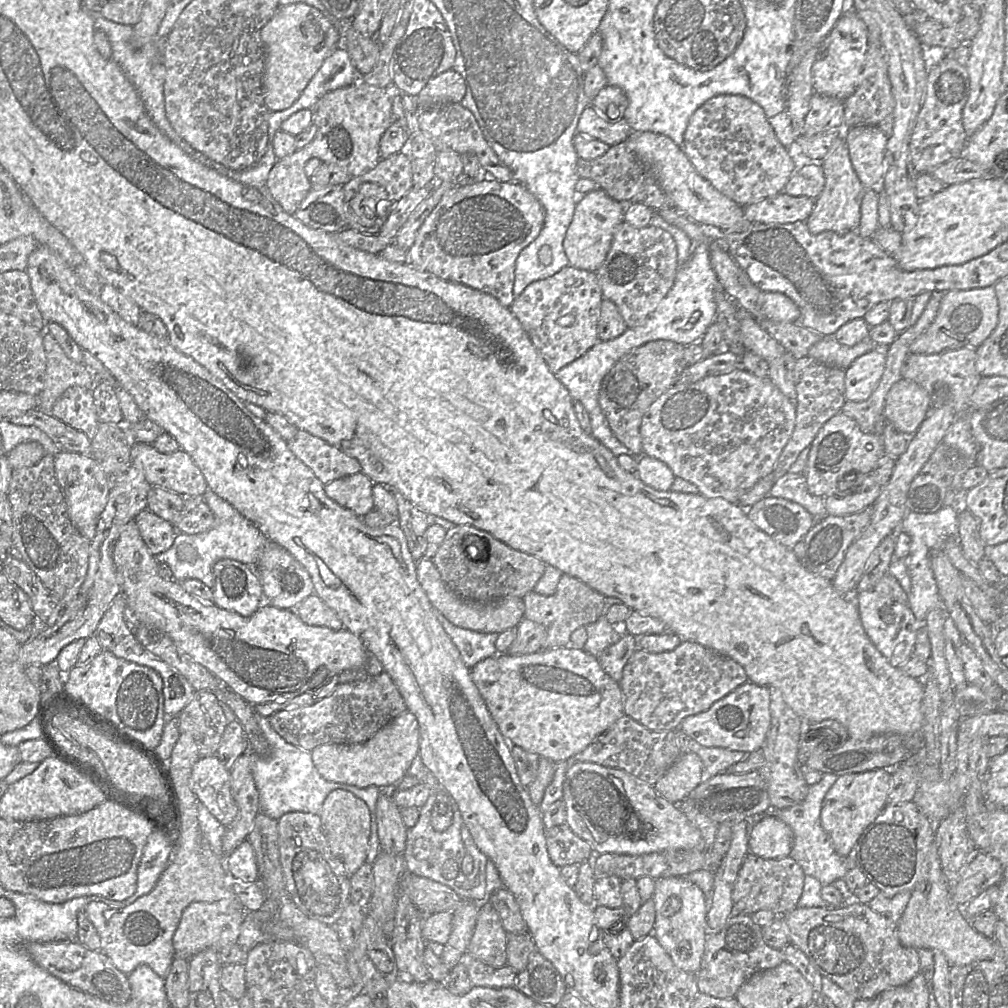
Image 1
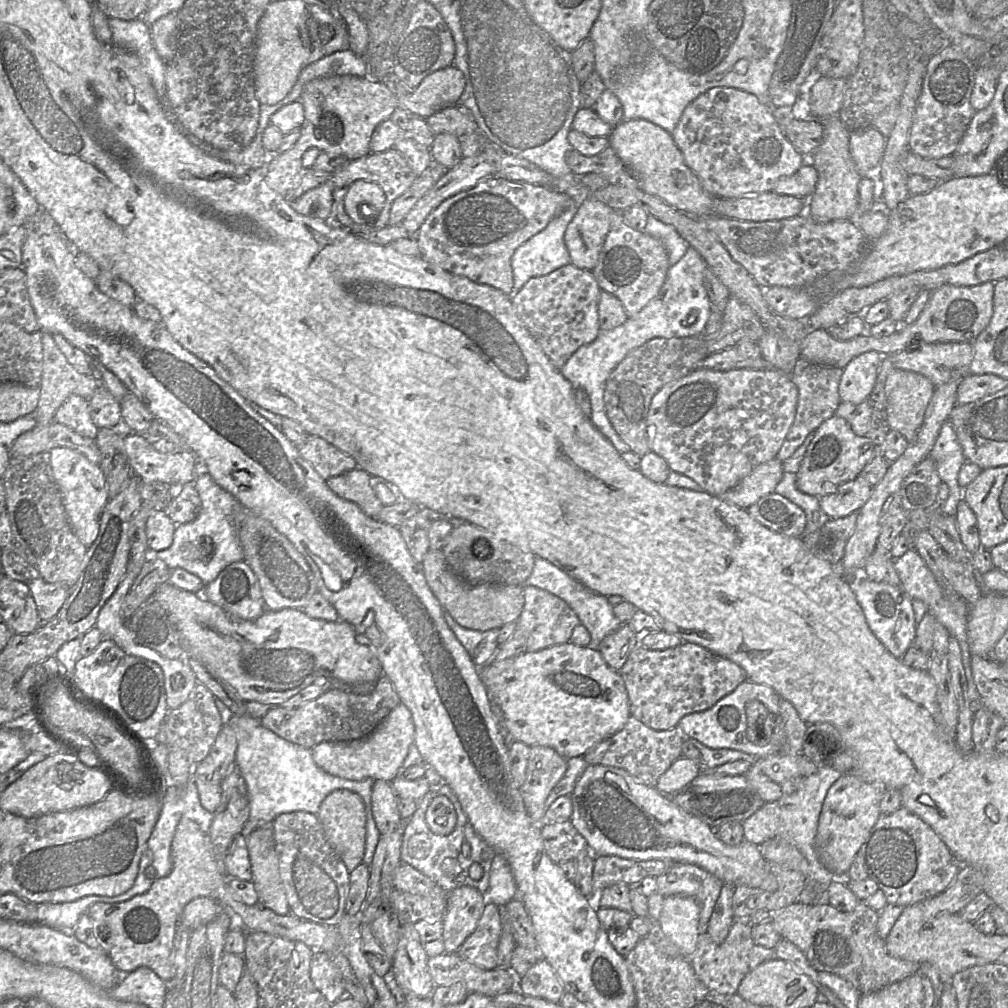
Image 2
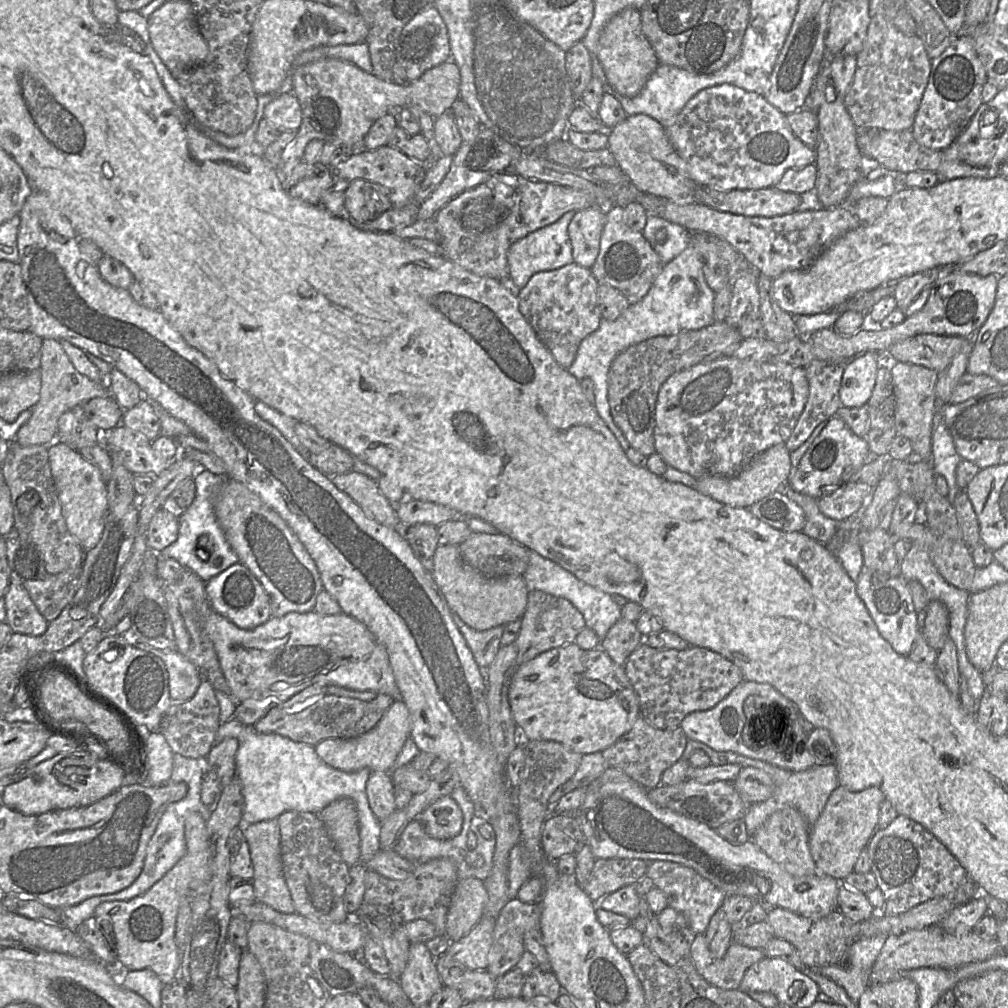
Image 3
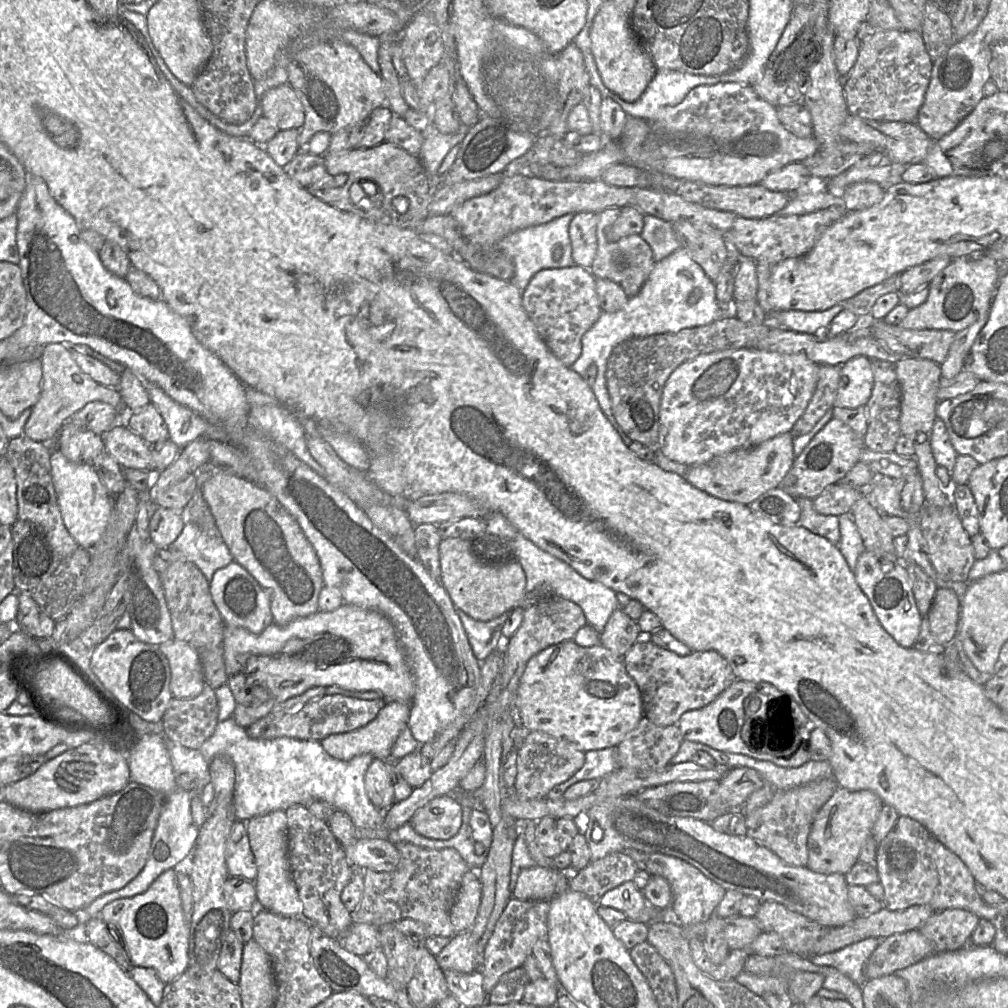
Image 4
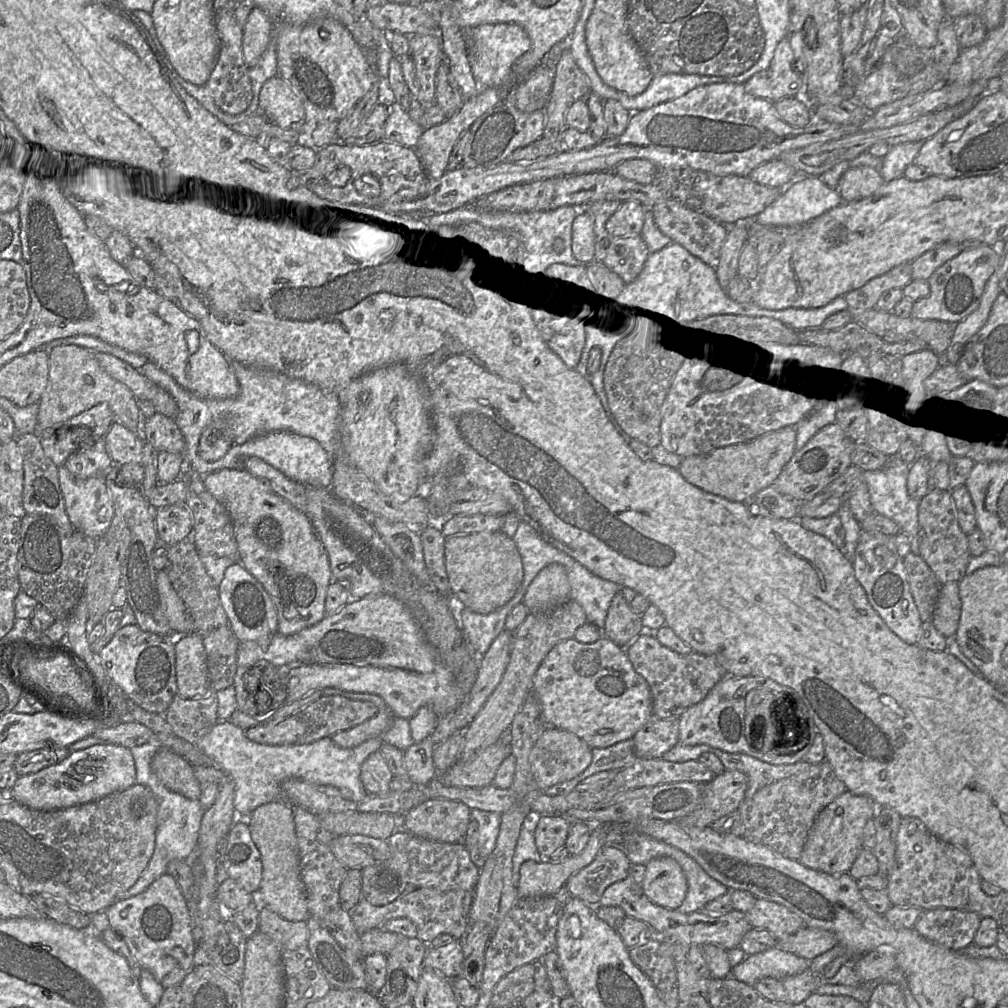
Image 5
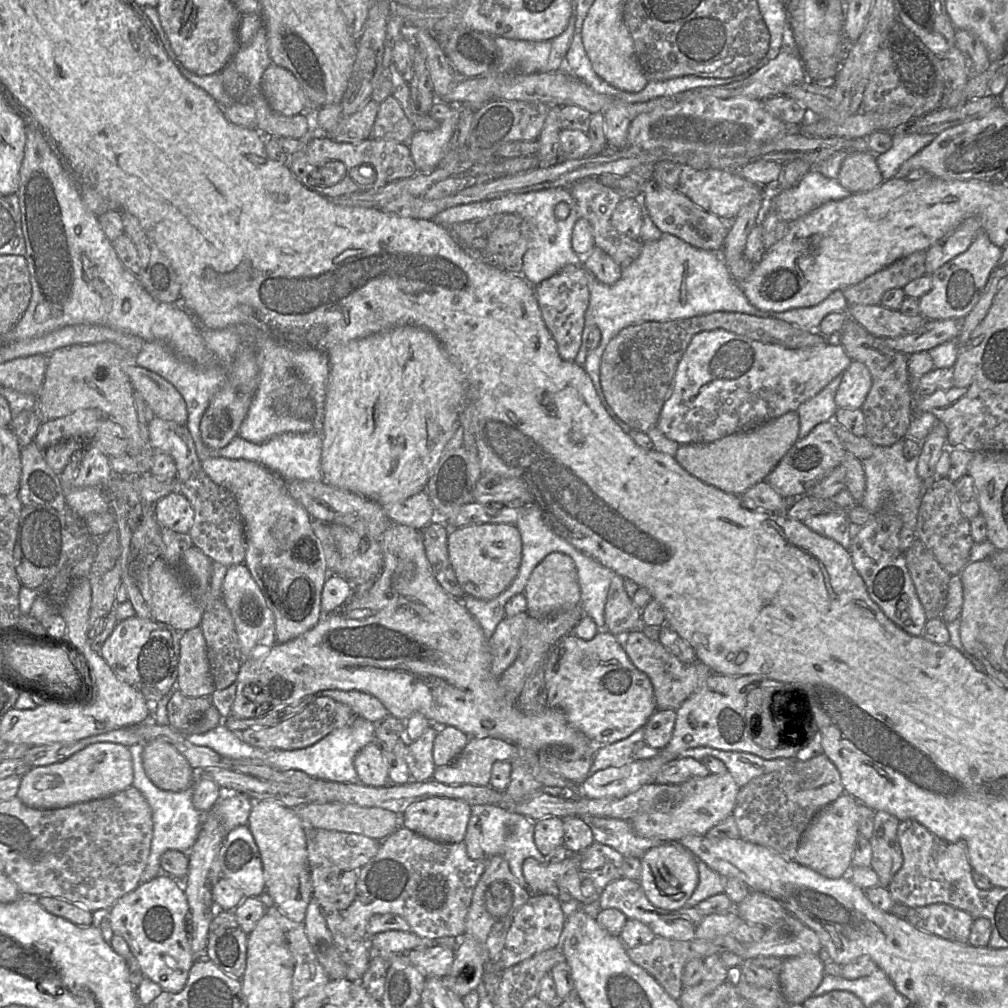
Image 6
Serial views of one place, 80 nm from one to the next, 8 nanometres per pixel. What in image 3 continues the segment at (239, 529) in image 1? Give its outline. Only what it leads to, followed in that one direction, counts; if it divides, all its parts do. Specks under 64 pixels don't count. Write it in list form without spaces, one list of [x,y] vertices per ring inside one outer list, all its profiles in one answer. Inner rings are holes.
[[[205,470],[194,479],[196,495],[190,507],[179,518],[178,538],[158,553],[161,557],[175,559],[186,569],[195,572],[205,583],[239,561],[238,555],[228,542],[215,513],[215,496],[224,485],[225,478],[227,478],[225,475],[217,475]]]

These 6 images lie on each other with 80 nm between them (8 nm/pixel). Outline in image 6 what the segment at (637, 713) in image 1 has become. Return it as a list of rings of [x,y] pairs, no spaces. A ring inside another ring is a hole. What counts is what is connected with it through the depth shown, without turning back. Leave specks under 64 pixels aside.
[[[638,628],[622,637],[623,647],[633,665],[650,679],[657,710],[677,710],[680,705],[699,690],[712,674],[711,669],[695,659],[691,663],[683,663],[659,640],[653,640]]]

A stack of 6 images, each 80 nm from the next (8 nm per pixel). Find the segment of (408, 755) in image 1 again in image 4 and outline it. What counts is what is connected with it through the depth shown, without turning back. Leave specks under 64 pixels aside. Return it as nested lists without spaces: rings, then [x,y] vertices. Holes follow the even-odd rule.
[[[388,701],[366,726],[350,732],[332,734],[321,740],[321,745],[330,756],[342,761],[351,760],[362,754],[370,754],[374,758],[391,761],[392,747],[401,731],[408,726],[409,712],[409,704],[401,701]]]

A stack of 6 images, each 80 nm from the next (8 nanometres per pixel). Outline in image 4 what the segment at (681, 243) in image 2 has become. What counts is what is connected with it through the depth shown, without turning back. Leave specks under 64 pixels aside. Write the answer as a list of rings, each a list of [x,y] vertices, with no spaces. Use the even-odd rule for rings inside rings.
[[[644,214],[643,220],[640,236],[650,246],[655,263],[682,247],[672,223],[650,214]]]

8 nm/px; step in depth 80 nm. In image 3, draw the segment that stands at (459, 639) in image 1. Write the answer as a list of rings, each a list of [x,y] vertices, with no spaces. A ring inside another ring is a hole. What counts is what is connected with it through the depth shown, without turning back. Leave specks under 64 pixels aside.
[[[452,612],[451,617],[465,638],[478,667],[486,669],[501,647],[501,636],[505,626],[499,625],[479,631],[468,626],[456,613]]]

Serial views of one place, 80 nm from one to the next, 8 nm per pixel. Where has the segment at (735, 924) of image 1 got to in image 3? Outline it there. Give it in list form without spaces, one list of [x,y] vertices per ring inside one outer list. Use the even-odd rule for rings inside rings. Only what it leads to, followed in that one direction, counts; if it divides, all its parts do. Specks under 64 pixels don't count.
[[[705,934],[691,935],[690,954],[698,973],[711,985],[725,990],[738,989],[747,969],[767,957],[763,949],[732,941],[722,958],[714,958]]]

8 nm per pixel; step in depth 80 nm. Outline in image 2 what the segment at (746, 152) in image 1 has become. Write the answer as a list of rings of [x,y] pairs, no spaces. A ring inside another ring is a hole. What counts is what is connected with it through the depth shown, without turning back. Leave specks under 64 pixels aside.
[[[716,87],[684,110],[671,133],[689,168],[714,197],[739,198],[772,191],[776,182],[803,166],[803,155],[788,140],[770,109],[758,98],[731,87]]]

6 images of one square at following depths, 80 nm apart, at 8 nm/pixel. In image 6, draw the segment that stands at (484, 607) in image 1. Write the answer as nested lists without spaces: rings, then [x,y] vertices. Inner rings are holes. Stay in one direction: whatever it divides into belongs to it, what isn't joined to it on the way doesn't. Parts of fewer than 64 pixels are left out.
[[[473,524],[449,530],[449,560],[466,596],[491,600],[502,593],[518,574],[522,539],[515,524]]]

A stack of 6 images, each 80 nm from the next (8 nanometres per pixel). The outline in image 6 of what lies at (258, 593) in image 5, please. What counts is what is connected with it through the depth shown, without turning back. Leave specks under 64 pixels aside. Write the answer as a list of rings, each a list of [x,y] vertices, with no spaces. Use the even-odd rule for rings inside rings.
[[[244,564],[228,567],[222,584],[221,599],[229,609],[234,621],[241,662],[245,659],[259,659],[267,655],[276,643],[275,618],[267,605],[264,594]]]

